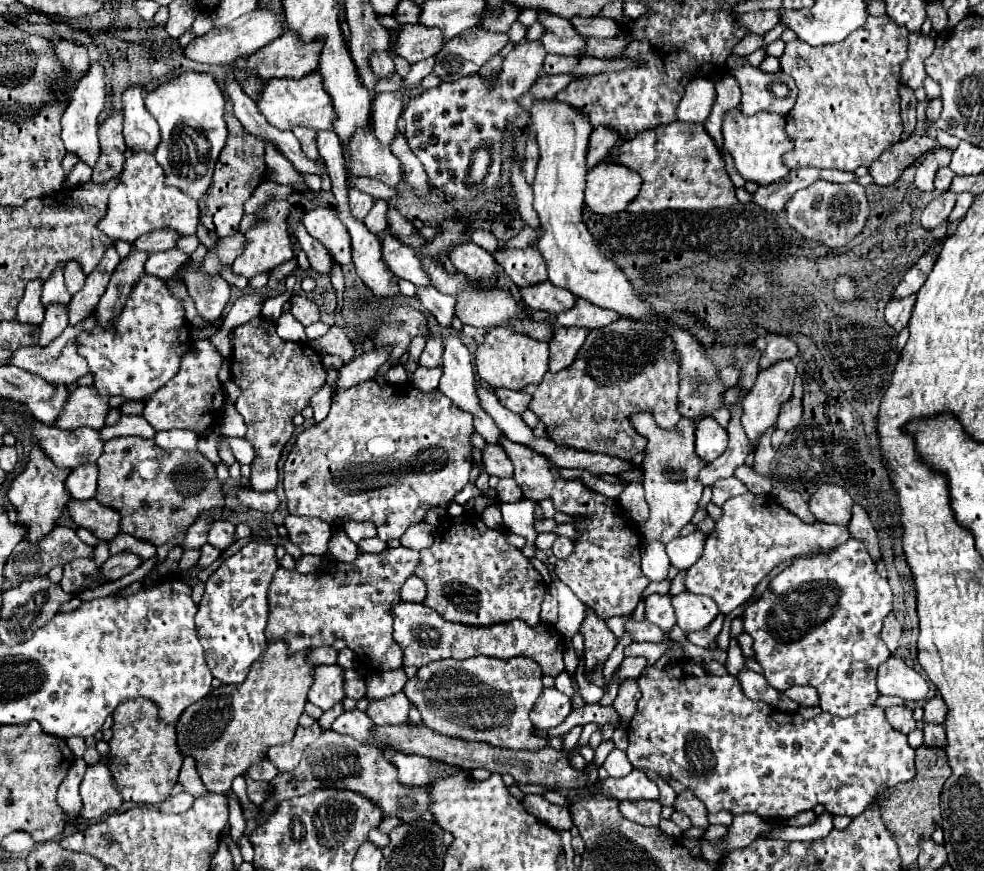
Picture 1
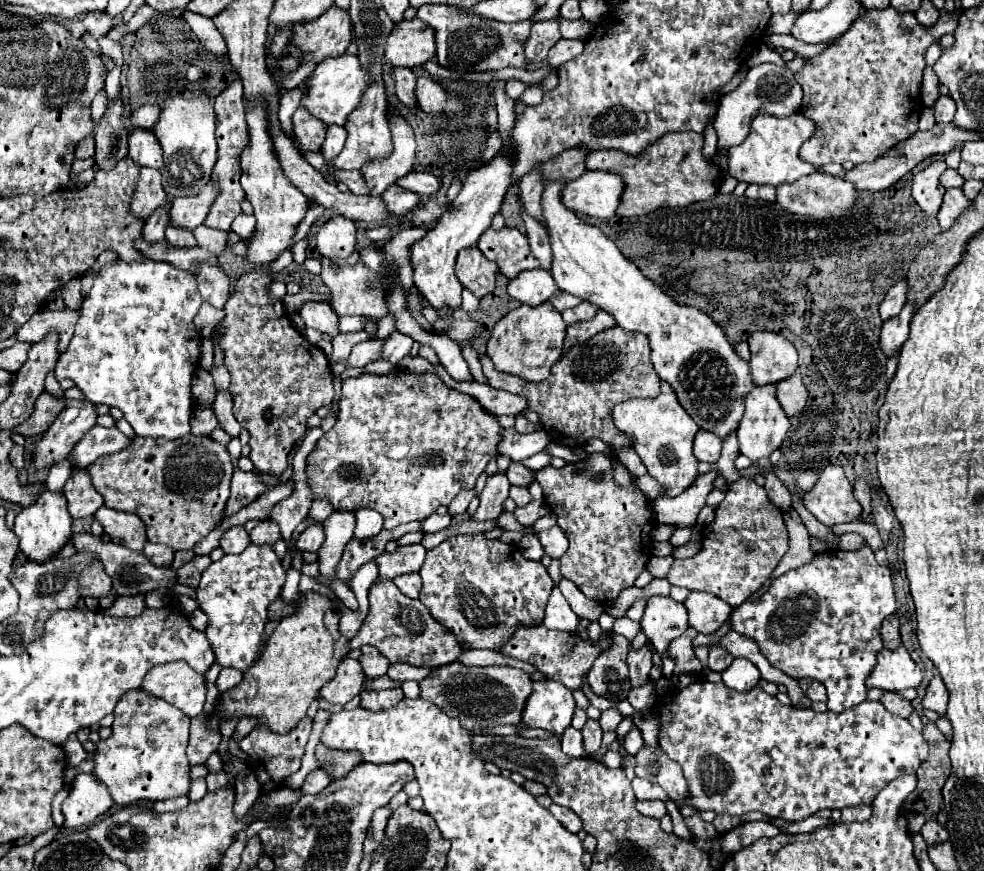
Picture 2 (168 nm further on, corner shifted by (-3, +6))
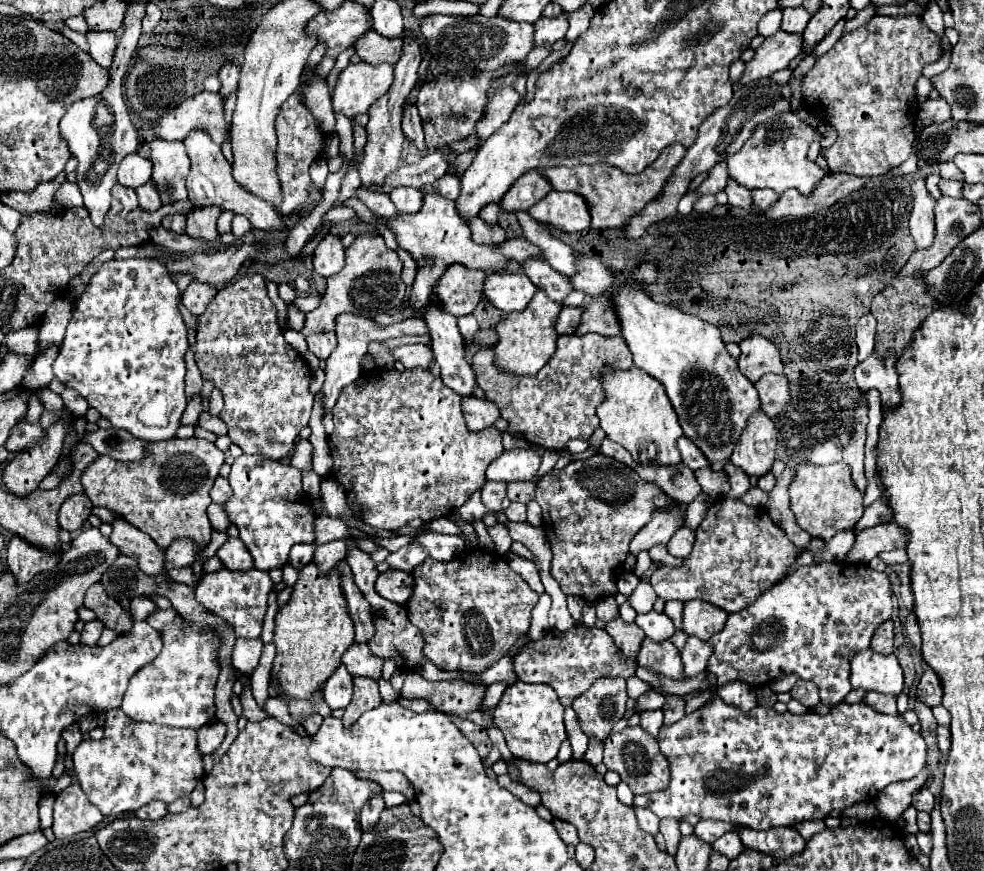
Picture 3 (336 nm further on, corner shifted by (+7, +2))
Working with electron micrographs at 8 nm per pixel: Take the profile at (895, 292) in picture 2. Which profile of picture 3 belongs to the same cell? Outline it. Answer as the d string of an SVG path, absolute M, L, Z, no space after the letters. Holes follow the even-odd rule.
M868 312L856 324L856 344L860 350L858 362L868 358L870 352L874 350L874 334L876 334L876 318L874 318L874 314Z

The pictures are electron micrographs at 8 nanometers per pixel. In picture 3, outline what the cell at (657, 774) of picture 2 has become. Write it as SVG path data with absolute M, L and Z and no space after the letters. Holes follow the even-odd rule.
M640 726L624 728L620 734L606 738L606 742L604 742L604 764L608 766L608 770L618 772L620 778L630 786L630 790L634 794L658 792L658 790L664 790L670 782L668 762L666 762L666 758L662 758L662 752L658 748L656 738L652 738Z

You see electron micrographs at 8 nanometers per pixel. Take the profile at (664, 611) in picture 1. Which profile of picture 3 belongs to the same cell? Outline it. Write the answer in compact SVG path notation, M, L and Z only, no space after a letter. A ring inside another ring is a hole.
M652 610L652 612L646 612L646 614L638 614L636 624L654 642L664 642L664 640L672 638L672 634L676 632L674 622L670 622L670 618L664 612L660 614L660 612Z

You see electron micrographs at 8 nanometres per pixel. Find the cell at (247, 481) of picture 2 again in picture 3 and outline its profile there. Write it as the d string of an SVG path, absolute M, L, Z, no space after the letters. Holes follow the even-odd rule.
M218 476L216 482L214 482L214 488L212 488L210 496L212 496L212 500L214 500L216 504L226 504L226 502L232 498L232 488L230 488L228 480L222 478L222 476Z

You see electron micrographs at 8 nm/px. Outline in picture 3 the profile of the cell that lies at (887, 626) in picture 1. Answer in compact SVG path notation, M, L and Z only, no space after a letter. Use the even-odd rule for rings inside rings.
M886 620L884 624L880 624L872 636L872 644L870 648L874 652L880 652L880 654L890 654L892 652L892 620Z

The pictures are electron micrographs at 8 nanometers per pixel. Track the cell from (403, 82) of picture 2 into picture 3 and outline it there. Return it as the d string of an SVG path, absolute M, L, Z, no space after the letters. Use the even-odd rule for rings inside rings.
M408 102L408 106L404 106L402 130L404 130L406 138L412 140L412 142L418 146L418 150L422 150L422 154L428 154L428 148L426 148L426 144L424 144L420 114L418 114L418 110L416 110L416 104L412 104L412 102Z

